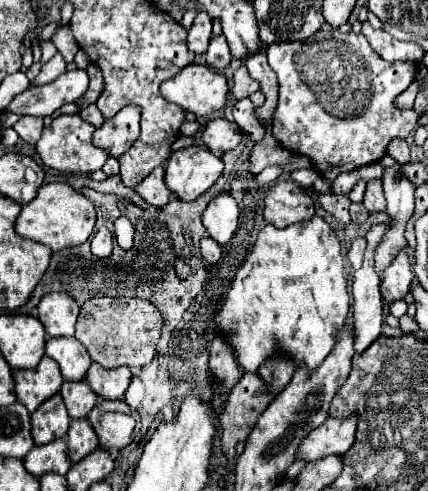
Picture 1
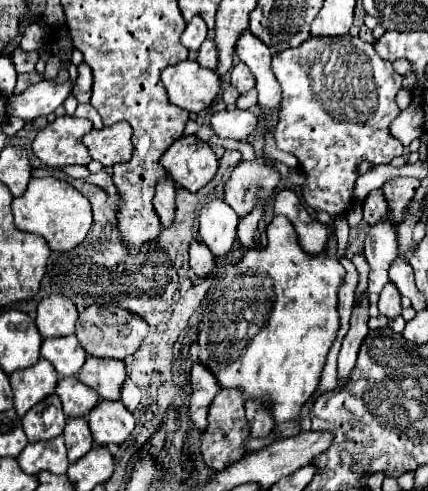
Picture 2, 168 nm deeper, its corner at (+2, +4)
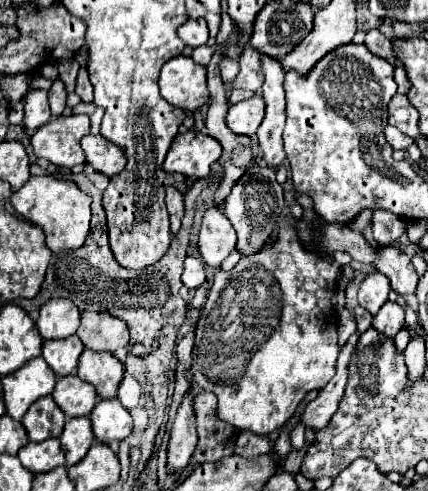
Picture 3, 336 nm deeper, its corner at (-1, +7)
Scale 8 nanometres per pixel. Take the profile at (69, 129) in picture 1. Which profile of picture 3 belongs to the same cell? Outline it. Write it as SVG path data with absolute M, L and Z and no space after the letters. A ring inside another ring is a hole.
M87 115L58 116L49 124L41 126L30 142L37 158L71 169L85 163L85 152L80 142L90 133L90 118Z

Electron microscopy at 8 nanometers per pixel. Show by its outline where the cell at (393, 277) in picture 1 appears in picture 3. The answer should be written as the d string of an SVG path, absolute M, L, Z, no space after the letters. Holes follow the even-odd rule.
M387 300L387 304L383 304L383 308L373 316L373 328L383 332L387 338L393 338L403 324L403 308L391 300Z

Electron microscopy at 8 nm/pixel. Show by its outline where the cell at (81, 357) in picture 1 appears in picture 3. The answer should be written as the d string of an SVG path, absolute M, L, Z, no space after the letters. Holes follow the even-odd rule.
M77 334L61 340L47 340L43 342L43 358L53 368L57 376L67 376L77 368L79 356L85 350L83 342Z

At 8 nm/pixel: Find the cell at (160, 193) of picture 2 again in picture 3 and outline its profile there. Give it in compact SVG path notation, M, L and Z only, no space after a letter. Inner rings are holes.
M175 186L167 188L165 206L167 206L167 212L171 216L171 232L177 234L177 230L181 226L181 218L183 218L183 194L177 192Z

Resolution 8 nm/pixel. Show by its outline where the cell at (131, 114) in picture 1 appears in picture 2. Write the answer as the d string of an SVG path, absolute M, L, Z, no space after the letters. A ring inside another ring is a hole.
M120 121L100 131L92 129L88 135L82 137L82 143L88 147L90 157L100 161L104 167L112 167L116 163L128 163L132 159L132 129L128 123Z

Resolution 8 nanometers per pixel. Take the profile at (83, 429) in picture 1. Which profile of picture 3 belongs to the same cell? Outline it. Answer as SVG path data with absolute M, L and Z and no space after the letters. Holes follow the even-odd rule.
M69 418L65 424L63 434L59 436L65 454L67 454L67 462L77 464L79 460L85 458L87 450L91 448L91 444L95 442L95 436L91 432L91 420L89 418Z

